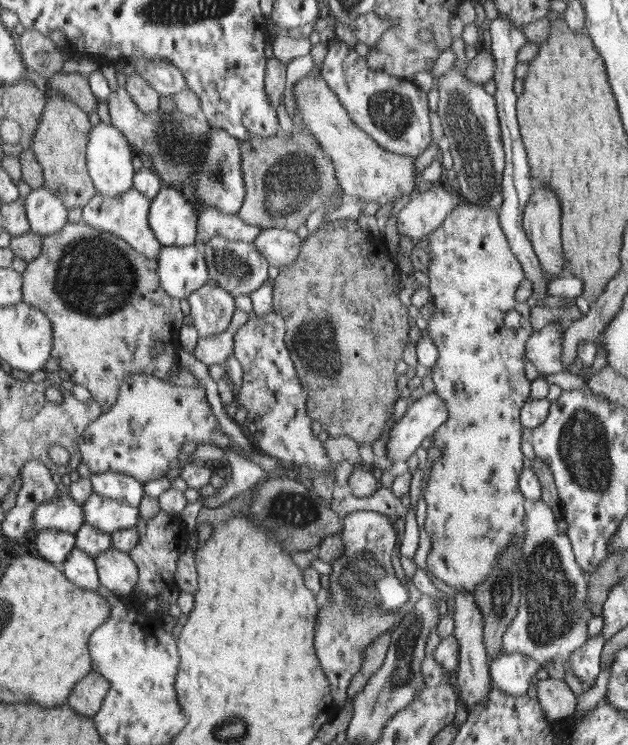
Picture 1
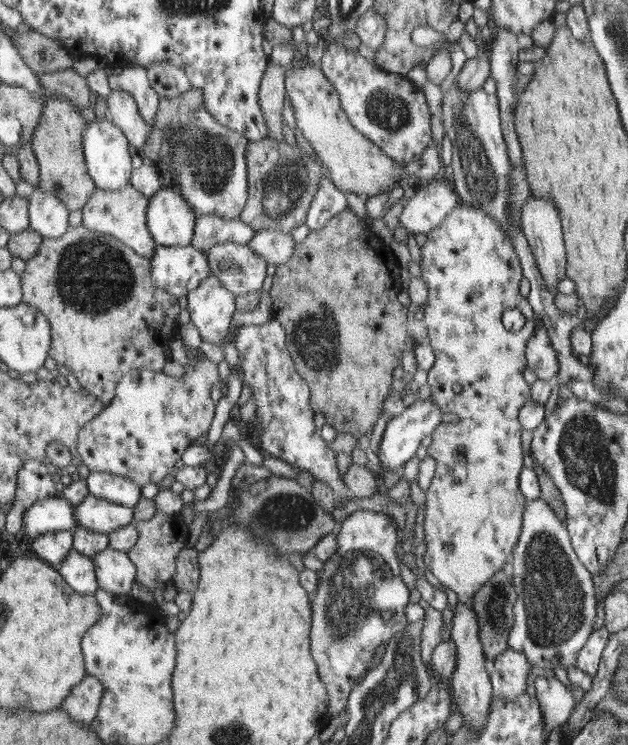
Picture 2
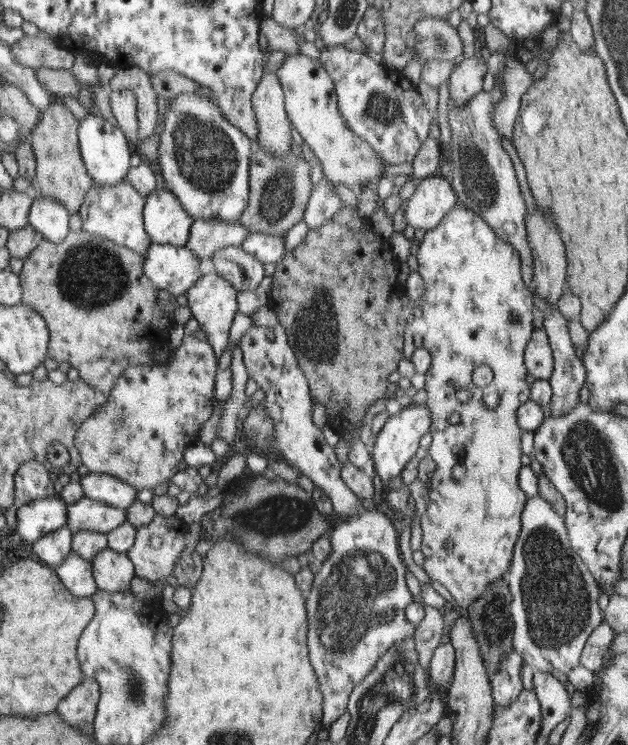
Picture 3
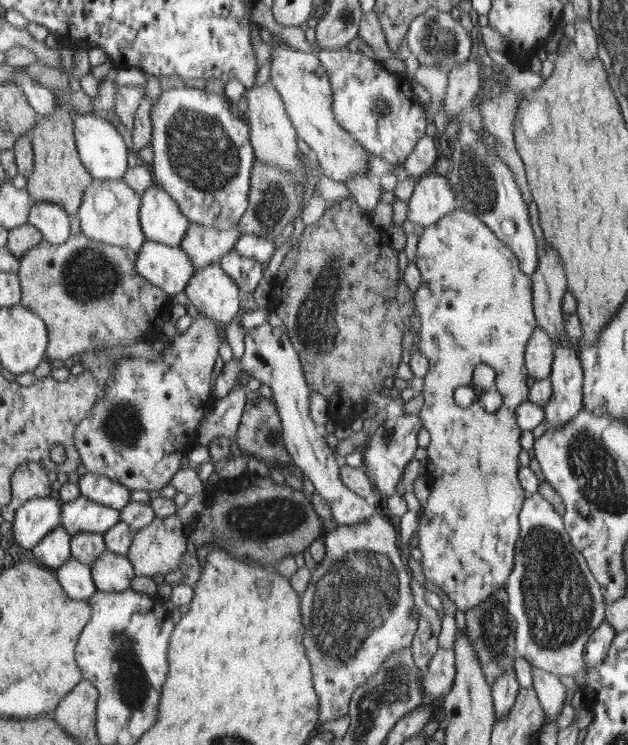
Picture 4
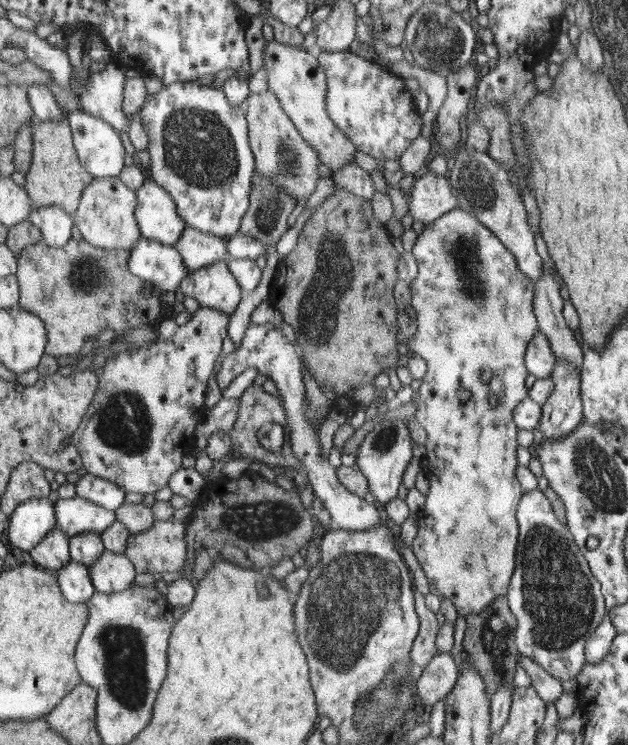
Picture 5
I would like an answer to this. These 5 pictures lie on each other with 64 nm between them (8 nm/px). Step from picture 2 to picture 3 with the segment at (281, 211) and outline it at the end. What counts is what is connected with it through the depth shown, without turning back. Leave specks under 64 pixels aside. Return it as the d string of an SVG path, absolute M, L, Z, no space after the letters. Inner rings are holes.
M253 145L250 155L249 205L239 218L239 223L250 232L270 233L274 235L290 234L294 226L302 226L306 206L313 192L312 170L306 159L298 159L290 153L278 158L260 145Z

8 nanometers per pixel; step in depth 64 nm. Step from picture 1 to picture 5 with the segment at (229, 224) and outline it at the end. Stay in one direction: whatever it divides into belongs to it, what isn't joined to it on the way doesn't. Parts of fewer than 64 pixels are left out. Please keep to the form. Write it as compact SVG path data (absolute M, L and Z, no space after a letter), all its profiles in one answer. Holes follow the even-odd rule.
M186 227L181 238L174 244L186 264L188 272L214 264L227 258L228 237L202 232Z

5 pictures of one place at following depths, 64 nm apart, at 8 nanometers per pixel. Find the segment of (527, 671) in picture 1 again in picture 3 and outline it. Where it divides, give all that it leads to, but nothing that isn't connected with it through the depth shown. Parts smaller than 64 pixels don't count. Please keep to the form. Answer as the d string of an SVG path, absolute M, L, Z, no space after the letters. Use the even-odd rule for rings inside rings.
M514 650L501 658L497 672L489 676L495 706L508 706L519 698L524 689L521 676L524 664L522 655Z

